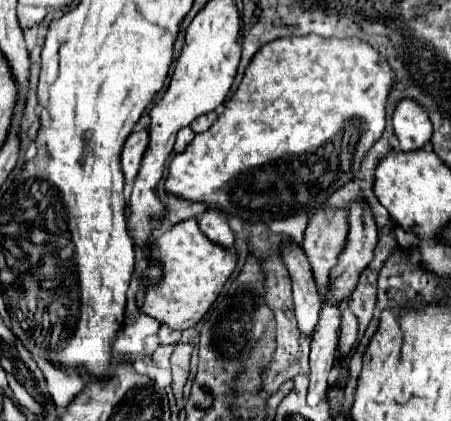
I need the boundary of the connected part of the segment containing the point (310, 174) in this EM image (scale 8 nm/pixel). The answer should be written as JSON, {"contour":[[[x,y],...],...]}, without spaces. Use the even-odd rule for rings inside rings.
{"contour":[[[315,34],[277,38],[251,58],[237,92],[213,126],[203,134],[195,134],[187,150],[173,158],[165,190],[181,200],[219,208],[227,218],[239,216],[247,222],[283,220],[295,214],[311,216],[325,206],[335,190],[357,176],[365,150],[381,138],[385,100],[393,80],[389,64],[359,38],[339,40]]]}

